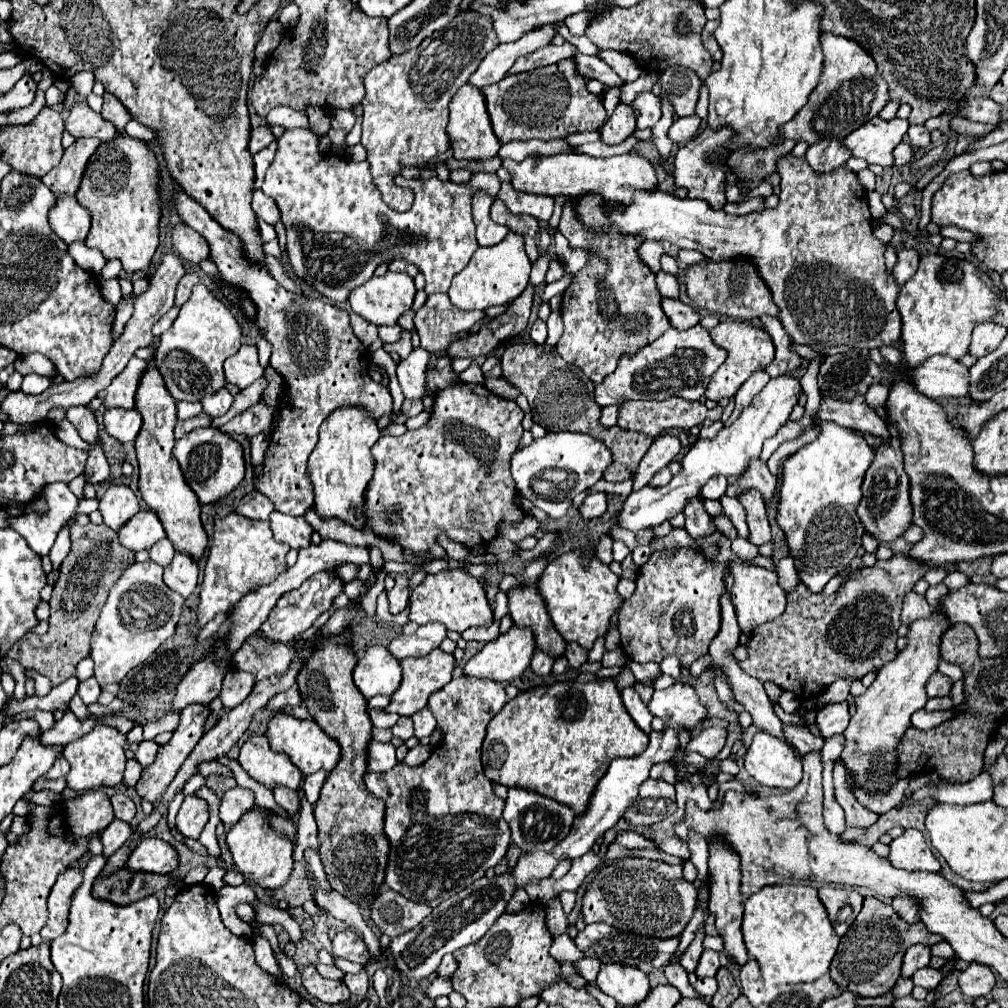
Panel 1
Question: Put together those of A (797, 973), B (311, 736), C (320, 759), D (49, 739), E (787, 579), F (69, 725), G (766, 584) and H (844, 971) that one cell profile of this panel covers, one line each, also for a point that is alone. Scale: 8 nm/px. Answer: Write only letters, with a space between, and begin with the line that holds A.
A
B C
D F
E
G
H

